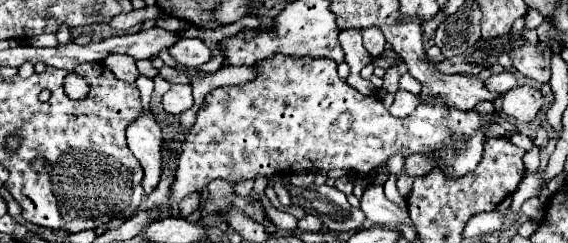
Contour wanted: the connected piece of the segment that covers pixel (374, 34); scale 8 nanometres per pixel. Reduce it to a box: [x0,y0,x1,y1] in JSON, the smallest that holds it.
[363,26,385,58]

